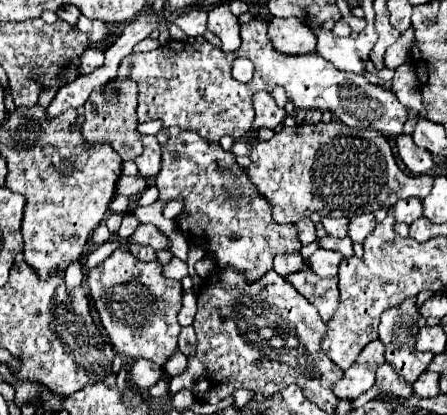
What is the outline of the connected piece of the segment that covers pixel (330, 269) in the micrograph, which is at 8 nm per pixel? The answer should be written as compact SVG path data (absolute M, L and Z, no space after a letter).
M317 249L307 263L311 265L311 269L319 275L319 277L337 277L339 271L339 263L343 261L341 253L335 251L325 251L325 249Z

